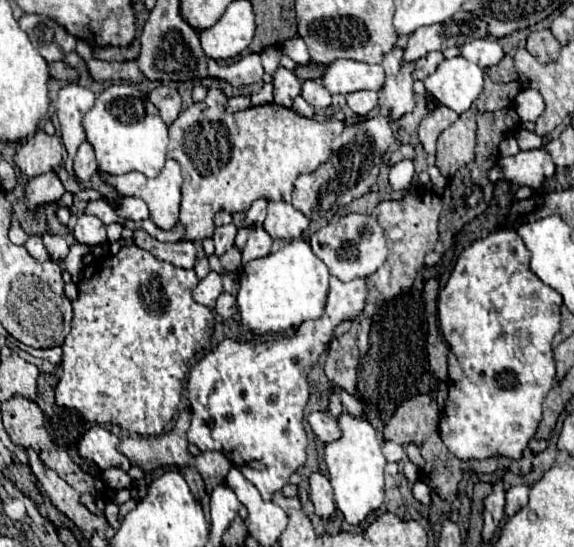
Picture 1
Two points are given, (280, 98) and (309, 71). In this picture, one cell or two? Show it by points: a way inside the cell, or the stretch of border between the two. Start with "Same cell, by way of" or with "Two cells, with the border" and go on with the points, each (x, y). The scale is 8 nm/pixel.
Two cells, with the border (292, 69), (292, 71), (295, 73), (295, 76), (300, 81), (302, 81)

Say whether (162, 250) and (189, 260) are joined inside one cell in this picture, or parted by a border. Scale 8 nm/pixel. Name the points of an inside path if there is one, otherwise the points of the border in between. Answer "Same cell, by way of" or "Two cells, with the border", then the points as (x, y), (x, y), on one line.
Same cell, by way of (175, 255)

